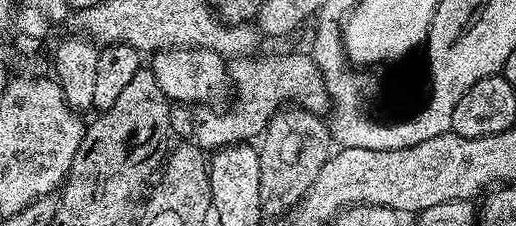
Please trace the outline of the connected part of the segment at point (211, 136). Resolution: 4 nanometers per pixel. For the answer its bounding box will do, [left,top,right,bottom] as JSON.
[170,52,332,150]

